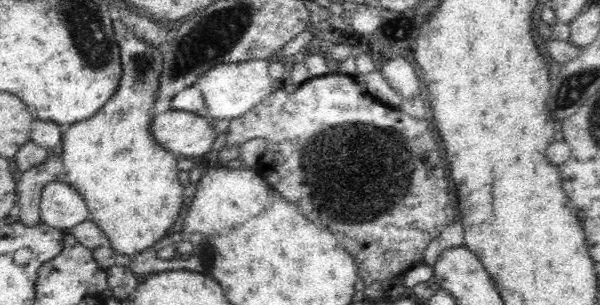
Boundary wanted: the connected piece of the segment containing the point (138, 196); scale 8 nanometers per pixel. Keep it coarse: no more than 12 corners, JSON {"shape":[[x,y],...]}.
{"shape":[[115,24],[116,94],[62,133],[63,182],[114,254],[186,208],[149,129],[163,47]]}

